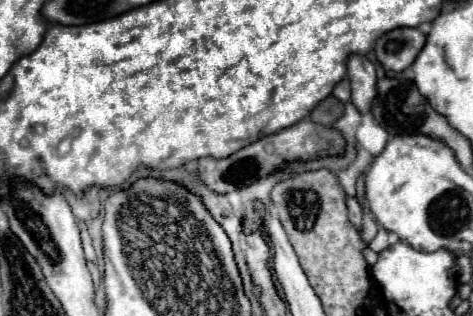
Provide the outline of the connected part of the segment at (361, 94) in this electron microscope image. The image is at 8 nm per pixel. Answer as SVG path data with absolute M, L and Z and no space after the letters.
M350 54L348 62L348 78L352 86L352 104L358 108L358 112L368 112L370 104L376 96L376 70L374 64L360 54Z

